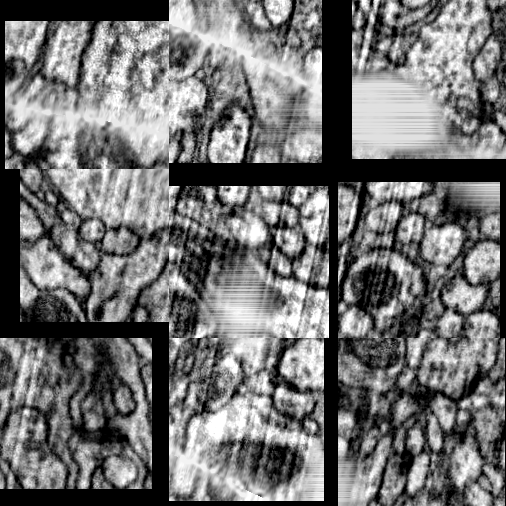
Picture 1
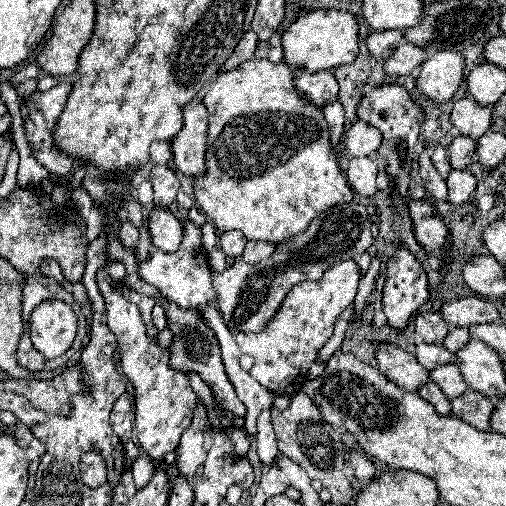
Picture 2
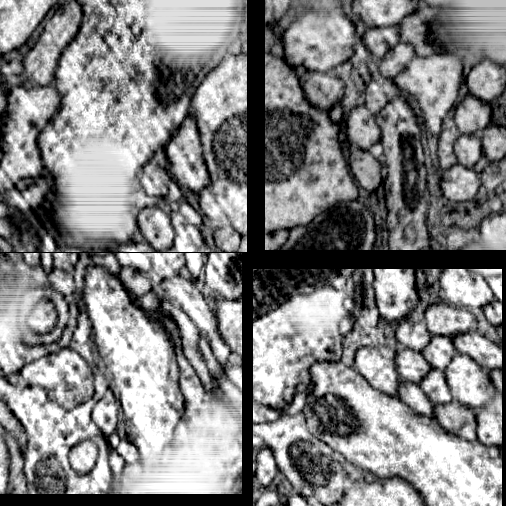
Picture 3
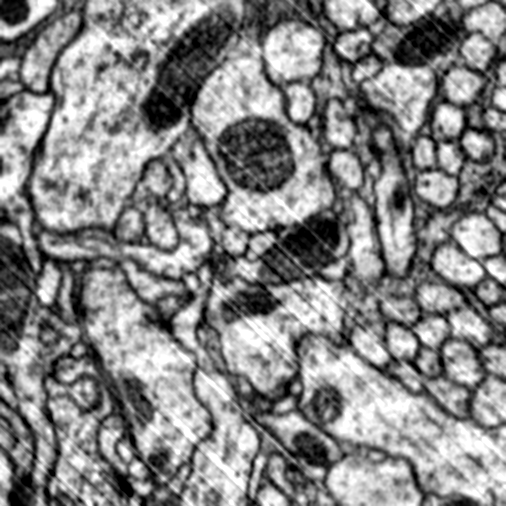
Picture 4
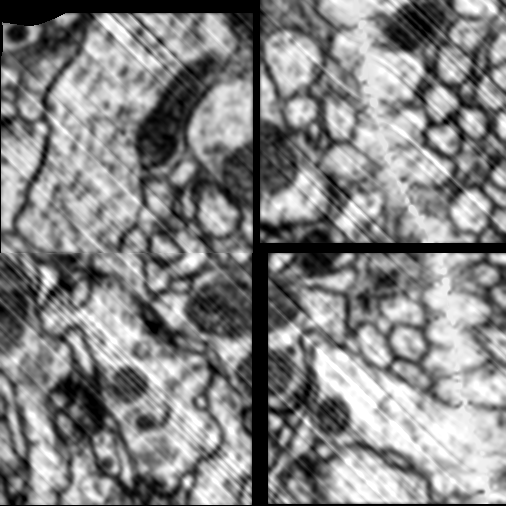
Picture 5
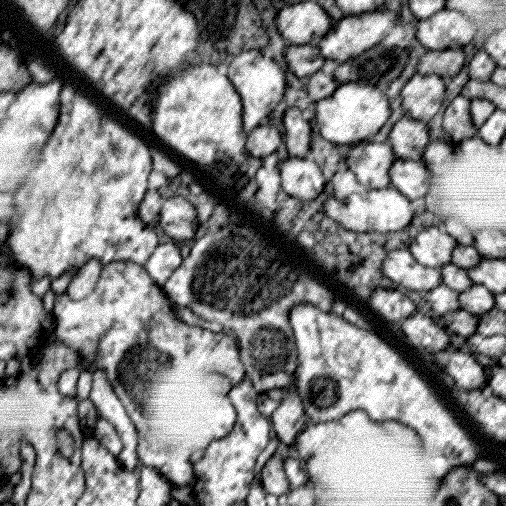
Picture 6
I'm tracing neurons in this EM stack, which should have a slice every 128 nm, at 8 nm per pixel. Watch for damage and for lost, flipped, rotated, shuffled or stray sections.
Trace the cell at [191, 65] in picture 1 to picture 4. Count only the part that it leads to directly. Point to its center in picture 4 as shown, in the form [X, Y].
[301, 251]

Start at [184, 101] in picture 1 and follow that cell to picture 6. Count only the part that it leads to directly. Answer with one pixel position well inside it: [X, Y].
[231, 277]

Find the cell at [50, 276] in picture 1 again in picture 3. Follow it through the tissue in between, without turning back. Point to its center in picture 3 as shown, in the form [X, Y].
[165, 258]

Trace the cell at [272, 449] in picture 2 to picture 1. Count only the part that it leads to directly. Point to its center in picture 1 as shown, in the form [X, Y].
[443, 407]

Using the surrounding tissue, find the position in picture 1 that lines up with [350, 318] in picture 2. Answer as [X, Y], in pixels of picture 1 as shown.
[176, 146]

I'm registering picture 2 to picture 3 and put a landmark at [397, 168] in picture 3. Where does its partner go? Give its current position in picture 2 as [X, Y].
[385, 172]

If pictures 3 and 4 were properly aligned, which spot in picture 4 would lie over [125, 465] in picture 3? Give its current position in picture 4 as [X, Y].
[136, 478]

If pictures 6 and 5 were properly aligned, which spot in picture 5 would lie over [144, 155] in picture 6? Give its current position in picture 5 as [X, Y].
[131, 195]

